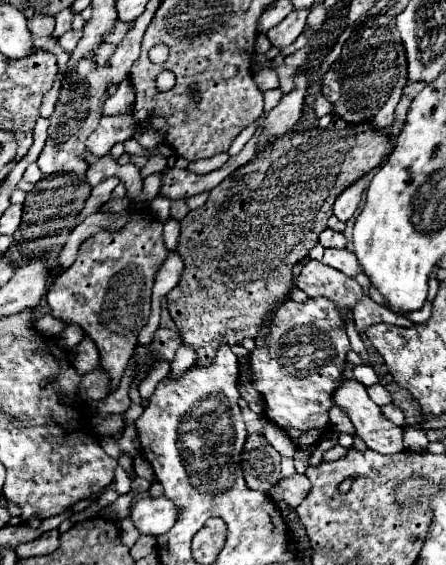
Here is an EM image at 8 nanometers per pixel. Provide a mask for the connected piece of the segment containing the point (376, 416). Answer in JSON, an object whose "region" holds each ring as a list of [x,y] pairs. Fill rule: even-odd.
{"region":[[[344,381],[342,387],[338,389],[338,393],[334,393],[334,403],[340,405],[348,415],[355,428],[355,435],[360,437],[368,449],[376,451],[376,453],[384,453],[384,455],[392,455],[392,453],[400,453],[404,451],[404,445],[402,445],[402,437],[404,437],[404,429],[394,425],[392,421],[388,421],[384,415],[382,415],[382,409],[368,397],[366,393],[366,387],[358,381]]]}

